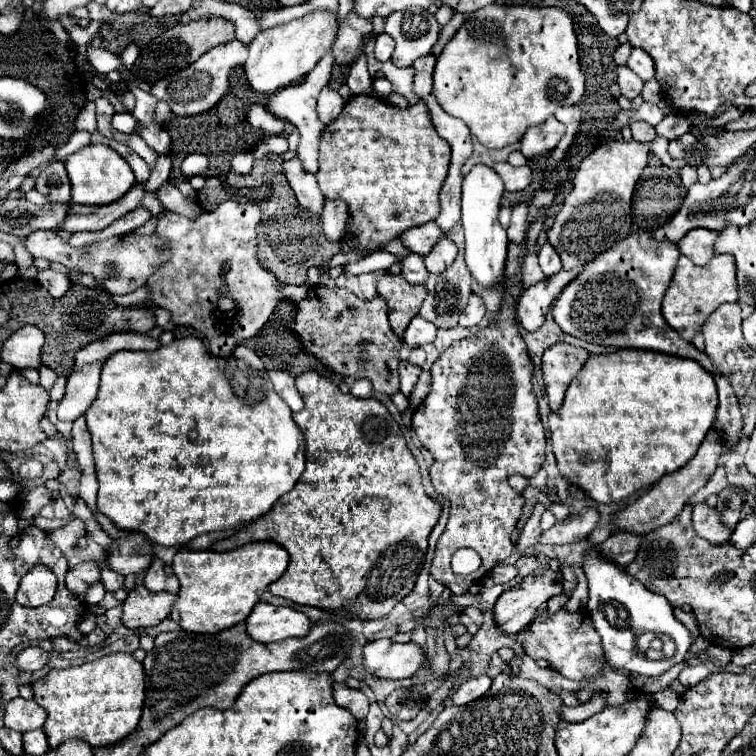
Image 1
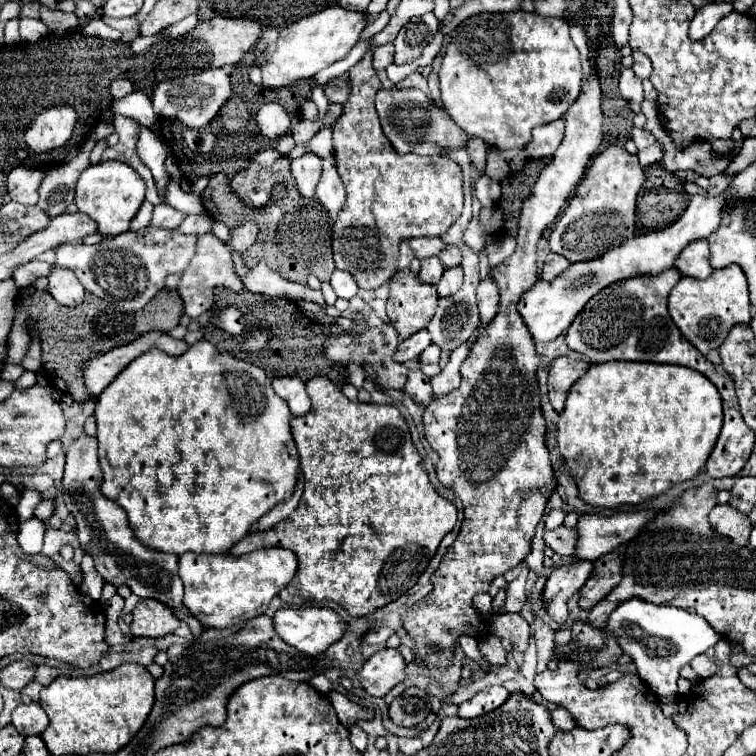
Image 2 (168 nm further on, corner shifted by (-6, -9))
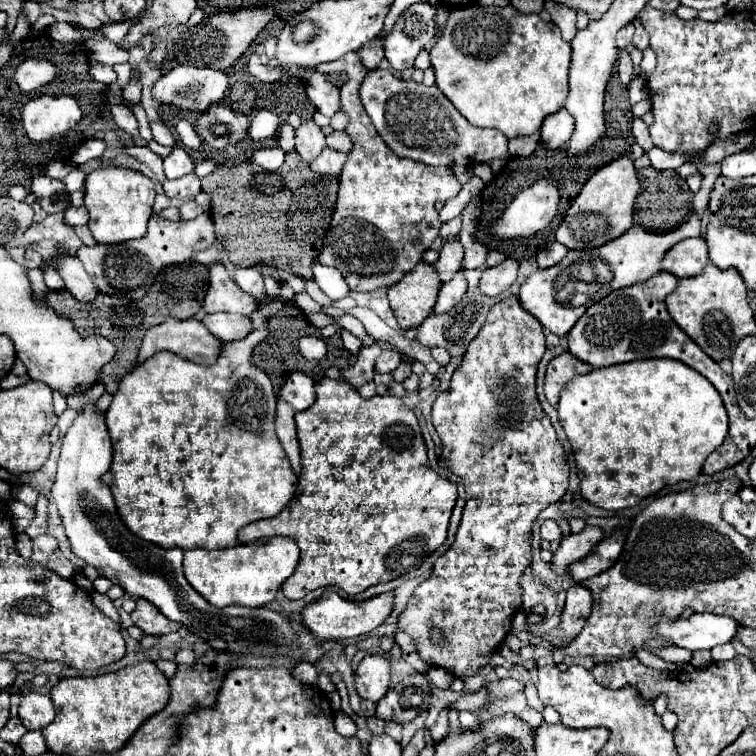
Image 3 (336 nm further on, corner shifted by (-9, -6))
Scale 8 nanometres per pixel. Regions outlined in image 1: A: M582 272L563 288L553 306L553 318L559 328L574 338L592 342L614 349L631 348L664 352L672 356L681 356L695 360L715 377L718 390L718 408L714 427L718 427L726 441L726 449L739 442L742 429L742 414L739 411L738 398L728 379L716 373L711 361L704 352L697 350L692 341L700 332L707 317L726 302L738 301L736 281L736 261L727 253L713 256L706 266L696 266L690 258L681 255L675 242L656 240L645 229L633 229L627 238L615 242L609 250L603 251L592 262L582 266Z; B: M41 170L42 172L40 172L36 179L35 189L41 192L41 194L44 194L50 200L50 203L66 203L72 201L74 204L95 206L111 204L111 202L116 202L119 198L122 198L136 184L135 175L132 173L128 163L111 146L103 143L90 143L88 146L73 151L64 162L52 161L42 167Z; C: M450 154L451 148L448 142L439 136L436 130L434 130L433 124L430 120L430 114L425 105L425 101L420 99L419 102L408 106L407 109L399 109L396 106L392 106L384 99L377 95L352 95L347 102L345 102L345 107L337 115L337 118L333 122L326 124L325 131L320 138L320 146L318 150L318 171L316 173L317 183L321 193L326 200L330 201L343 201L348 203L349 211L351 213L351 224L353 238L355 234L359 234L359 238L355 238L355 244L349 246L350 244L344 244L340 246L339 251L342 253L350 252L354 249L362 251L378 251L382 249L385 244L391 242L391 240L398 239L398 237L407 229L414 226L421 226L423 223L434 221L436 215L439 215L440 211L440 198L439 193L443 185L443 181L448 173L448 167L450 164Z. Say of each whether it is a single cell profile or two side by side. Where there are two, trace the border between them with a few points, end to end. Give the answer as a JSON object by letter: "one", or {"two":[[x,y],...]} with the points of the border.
{"A":{"two":[[680,254],[662,298],[661,314],[666,323],[680,337],[691,342]]},"B":{"two":[[64,162],[64,168],[70,184],[71,200]]},"C":"one"}

